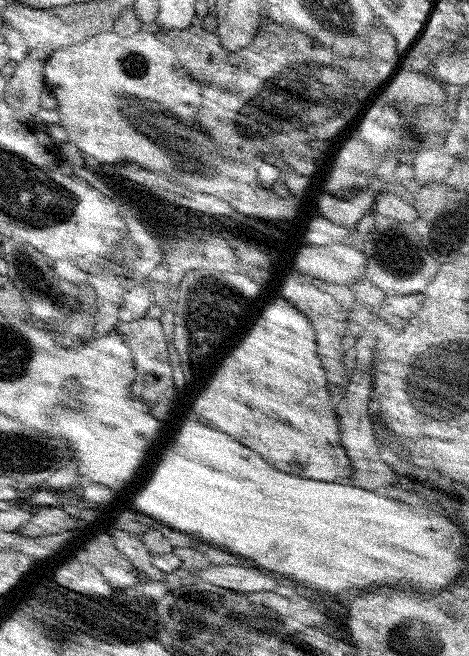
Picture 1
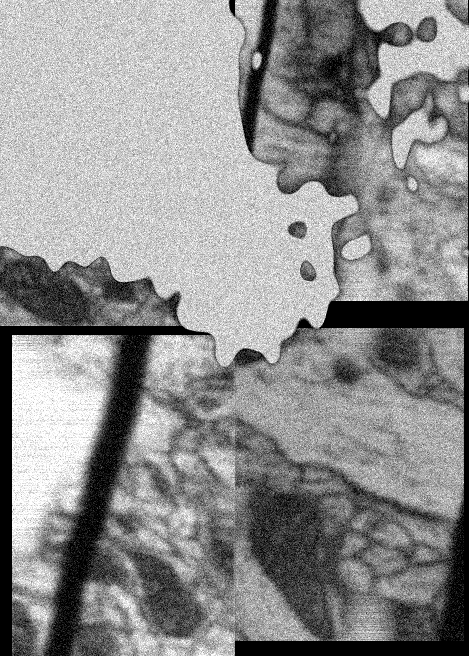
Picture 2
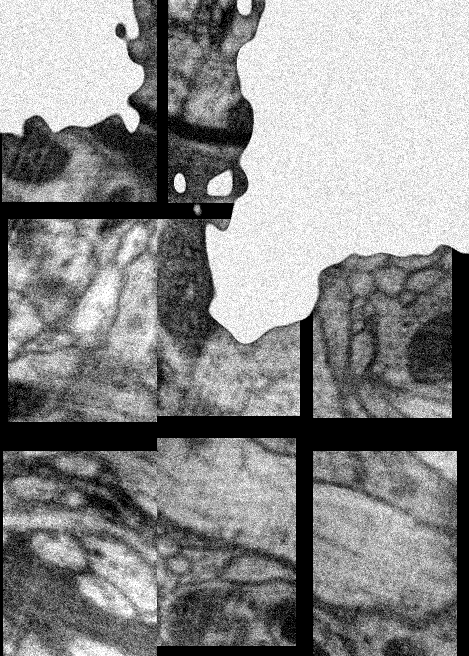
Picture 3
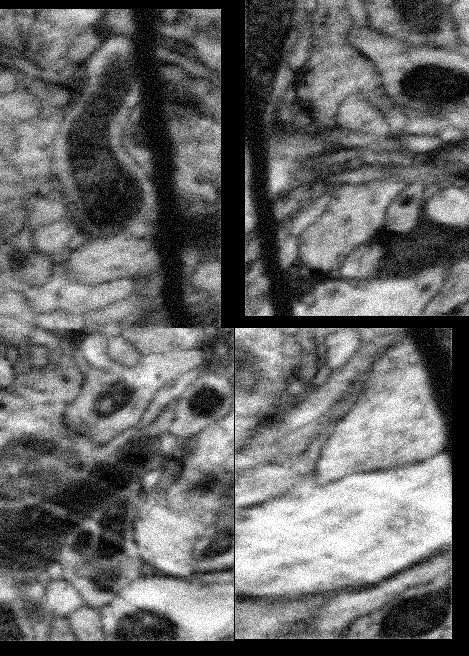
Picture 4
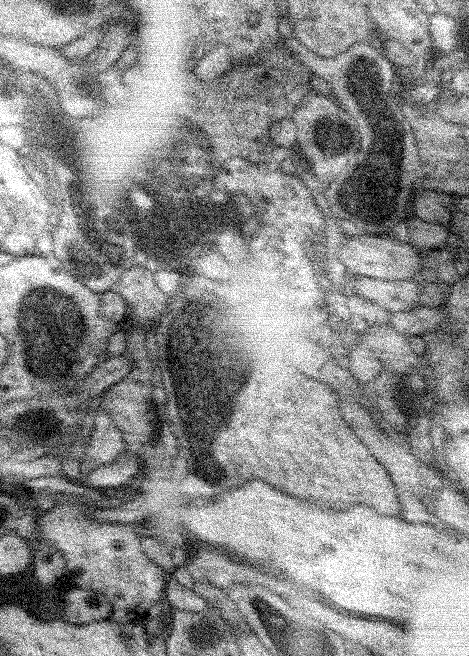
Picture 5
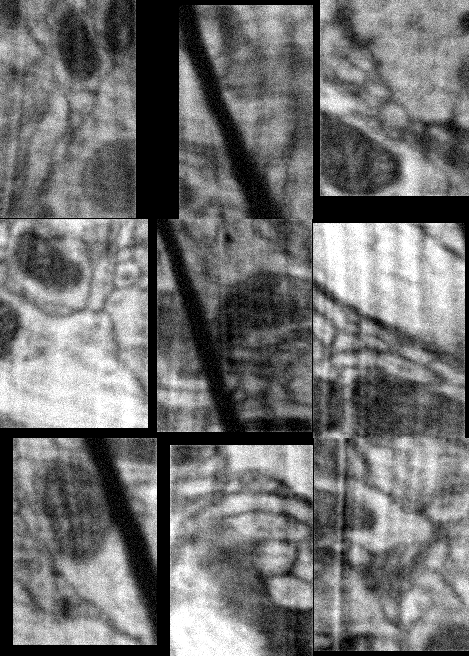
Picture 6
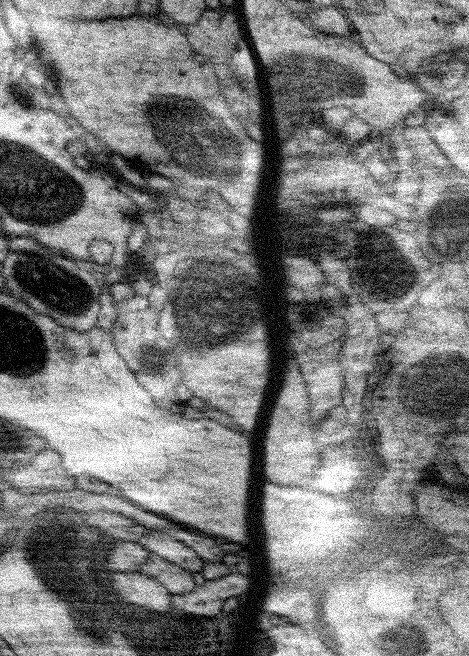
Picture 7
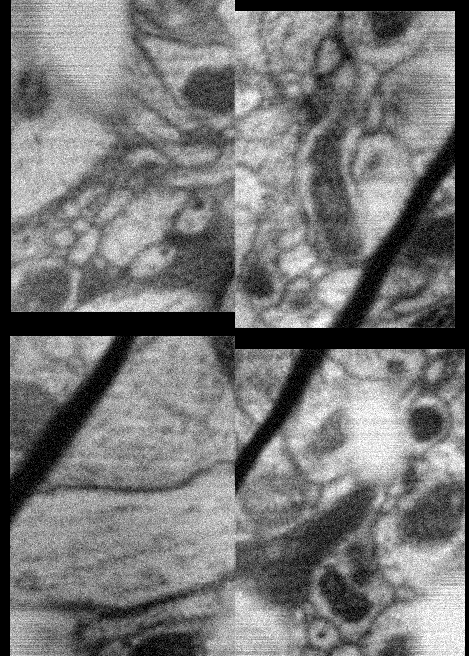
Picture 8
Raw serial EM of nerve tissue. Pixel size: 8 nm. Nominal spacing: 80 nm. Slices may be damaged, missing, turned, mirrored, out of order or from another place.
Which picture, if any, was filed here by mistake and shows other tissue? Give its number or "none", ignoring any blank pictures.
none

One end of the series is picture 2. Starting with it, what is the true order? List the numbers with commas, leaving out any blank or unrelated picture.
2, 7, 6, 1, 3, 8, 4, 5

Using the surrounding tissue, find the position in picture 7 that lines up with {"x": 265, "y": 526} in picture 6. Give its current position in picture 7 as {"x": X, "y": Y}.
{"x": 99, "y": 524}

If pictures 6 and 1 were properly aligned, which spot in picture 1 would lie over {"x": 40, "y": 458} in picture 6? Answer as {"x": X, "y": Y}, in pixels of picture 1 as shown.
{"x": 184, "y": 265}

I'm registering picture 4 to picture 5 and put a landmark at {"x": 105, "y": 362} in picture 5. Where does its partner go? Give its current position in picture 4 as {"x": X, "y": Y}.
{"x": 359, "y": 25}

